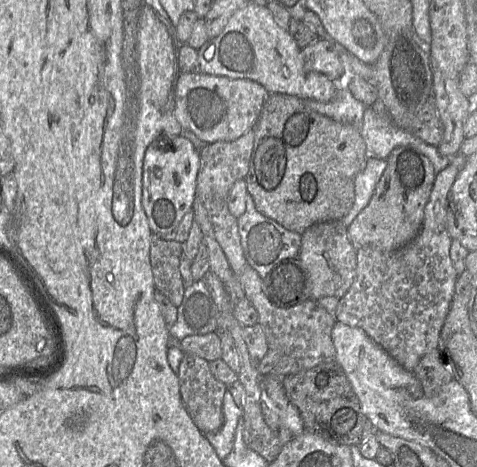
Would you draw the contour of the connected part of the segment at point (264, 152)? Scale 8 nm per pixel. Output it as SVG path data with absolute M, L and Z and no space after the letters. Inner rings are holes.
M269 93L254 132L254 148L245 181L260 213L301 235L313 224L342 220L347 215L355 198L355 178L369 157L360 129L314 111L307 101L297 96Z

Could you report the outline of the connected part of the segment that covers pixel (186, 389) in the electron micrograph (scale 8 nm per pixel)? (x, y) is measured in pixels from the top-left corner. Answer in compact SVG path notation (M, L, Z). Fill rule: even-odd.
M189 353L184 354L177 376L182 402L197 428L202 433L218 431L224 422L222 403L227 385L213 376L208 361Z

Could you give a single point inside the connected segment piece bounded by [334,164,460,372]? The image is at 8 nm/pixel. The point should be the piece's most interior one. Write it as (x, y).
(400, 298)

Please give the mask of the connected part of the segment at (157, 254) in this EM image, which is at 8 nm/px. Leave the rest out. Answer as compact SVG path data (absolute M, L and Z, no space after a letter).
M152 233L150 264L156 290L164 294L177 308L183 300L185 284L180 273L183 244L166 241Z

